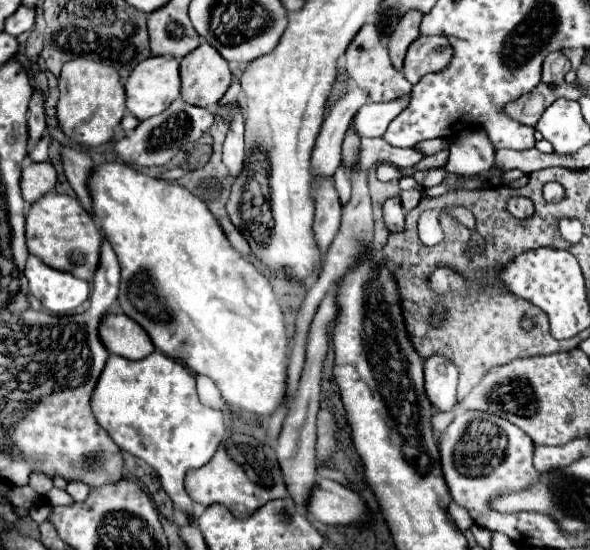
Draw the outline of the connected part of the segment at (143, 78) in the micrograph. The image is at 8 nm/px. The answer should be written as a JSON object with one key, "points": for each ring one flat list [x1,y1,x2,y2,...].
{"points":[[151,56,135,70,125,82,125,96,127,96,127,108,137,120,151,118,159,112,163,112,175,98,179,98,179,60,167,58,167,56]]}

